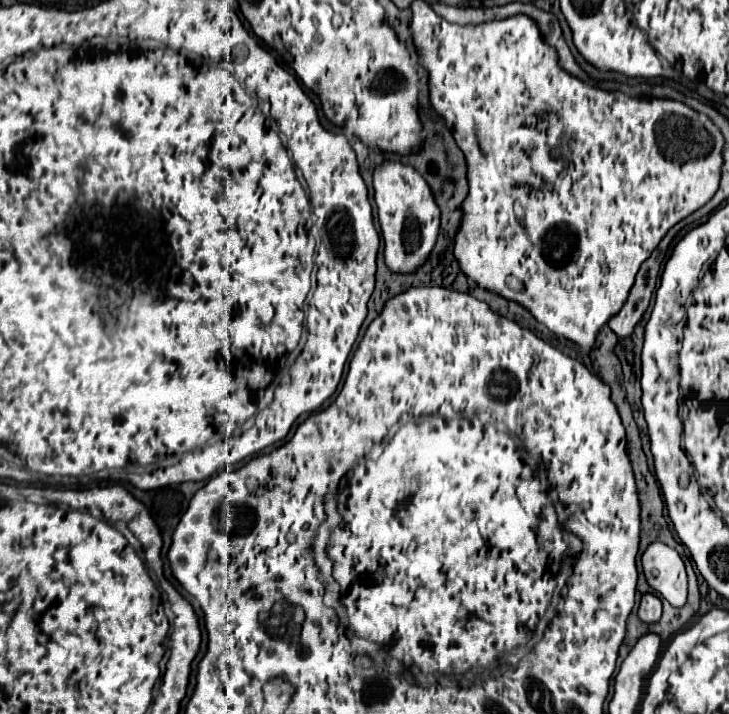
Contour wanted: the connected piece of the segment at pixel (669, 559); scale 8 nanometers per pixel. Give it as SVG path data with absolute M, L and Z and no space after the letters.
M651 543L641 555L641 567L647 583L673 607L683 607L687 599L685 565L675 549L665 543Z

